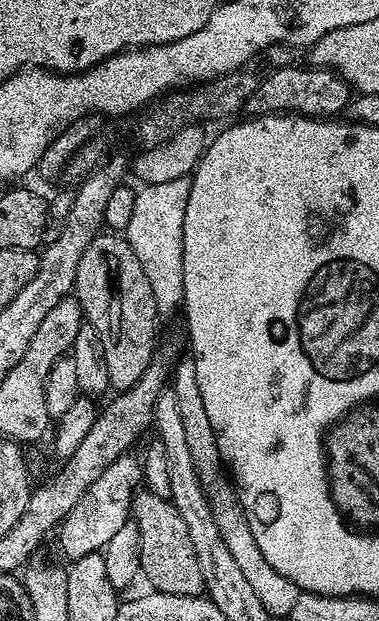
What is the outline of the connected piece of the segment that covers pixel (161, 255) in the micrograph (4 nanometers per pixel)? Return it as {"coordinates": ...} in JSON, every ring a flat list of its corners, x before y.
{"coordinates":[[187,176,172,180,148,182,137,191,134,214,126,239,134,258,142,262,142,271,150,281,150,291,154,294,157,313,168,316,179,309,184,301,184,275,182,274,182,254,184,253,184,211,186,198,190,198,191,179]]}

